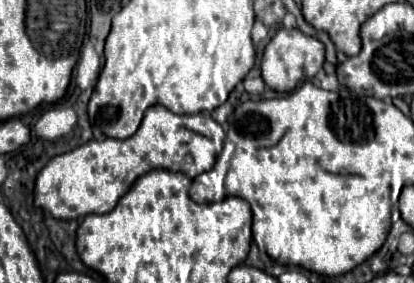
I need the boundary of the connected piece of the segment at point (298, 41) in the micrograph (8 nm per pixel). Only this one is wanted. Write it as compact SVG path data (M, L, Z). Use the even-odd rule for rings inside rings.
M279 29L277 35L265 47L261 59L261 75L271 89L287 93L293 91L293 87L299 85L301 81L315 77L323 67L323 63L325 63L325 45L319 39L309 37L299 29Z

